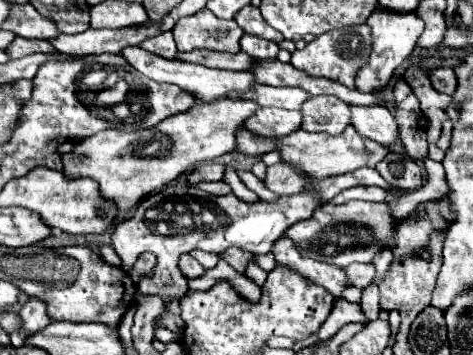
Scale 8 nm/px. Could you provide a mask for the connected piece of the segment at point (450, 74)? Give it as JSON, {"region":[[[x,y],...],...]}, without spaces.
{"region":[[[439,67],[439,69],[433,69],[431,75],[431,85],[439,91],[439,93],[447,93],[451,95],[457,87],[457,77],[455,77],[455,71],[453,69],[445,69],[445,67]]]}

